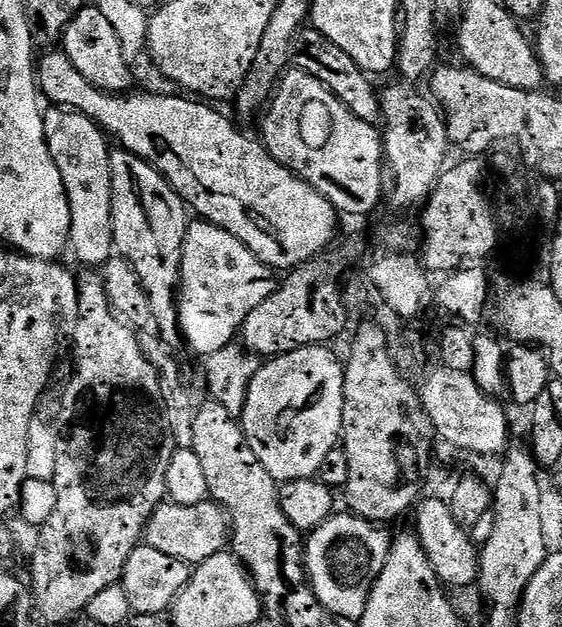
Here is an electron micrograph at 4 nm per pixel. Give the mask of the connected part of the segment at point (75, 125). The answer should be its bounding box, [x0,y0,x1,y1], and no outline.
[44,107,115,267]

